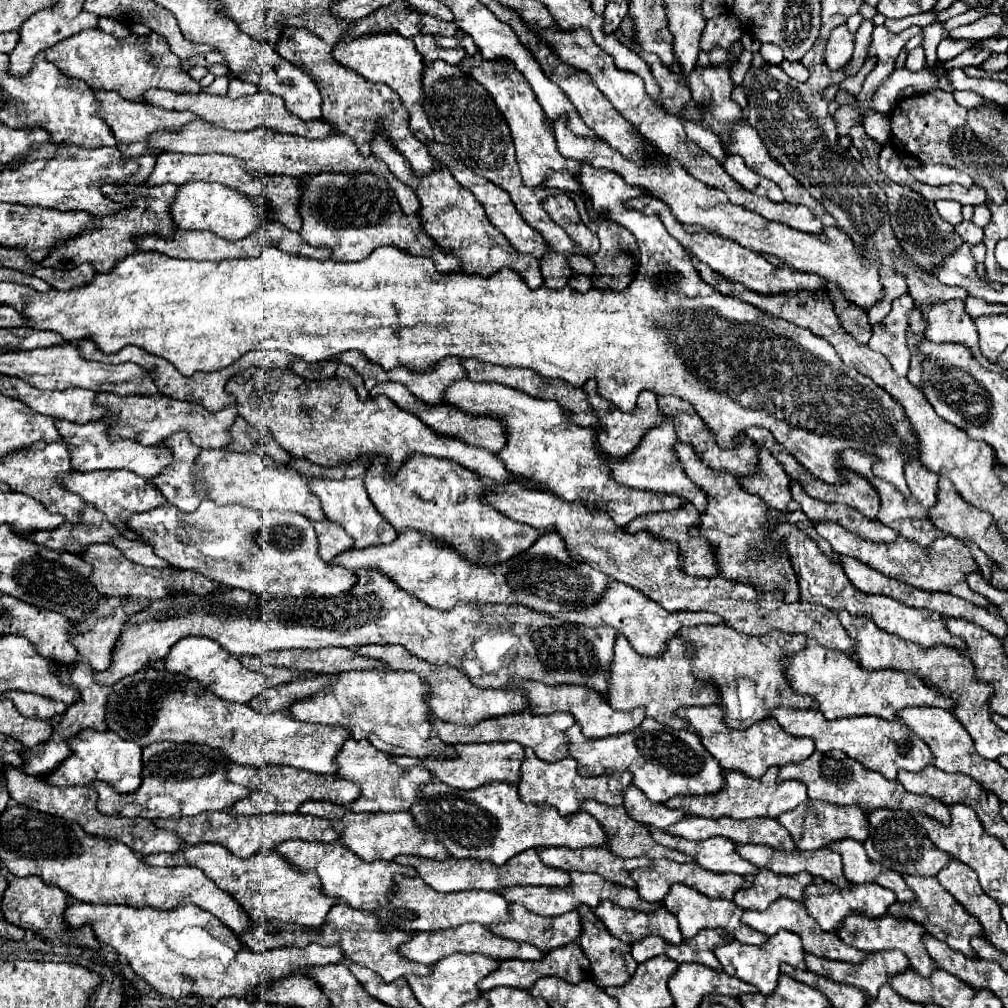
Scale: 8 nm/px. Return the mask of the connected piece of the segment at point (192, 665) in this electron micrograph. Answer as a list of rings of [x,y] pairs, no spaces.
[[[184,637],[180,639],[164,659],[164,669],[172,673],[182,673],[188,679],[196,679],[200,685],[204,685],[212,695],[232,701],[232,703],[250,703],[254,697],[264,693],[268,687],[278,687],[284,683],[290,683],[292,679],[302,677],[302,673],[292,673],[292,669],[276,669],[276,667],[264,667],[260,671],[250,671],[242,667],[238,657],[230,655],[226,649],[216,645],[216,641],[206,637]]]

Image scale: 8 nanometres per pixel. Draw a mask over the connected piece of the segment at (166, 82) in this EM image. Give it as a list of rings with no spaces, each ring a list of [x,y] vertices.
[[[86,29],[84,33],[76,33],[56,45],[48,47],[46,59],[52,61],[64,75],[82,79],[92,89],[116,91],[128,101],[144,101],[144,91],[156,89],[172,89],[176,93],[198,93],[200,83],[194,81],[182,67],[178,57],[168,49],[168,43],[158,33],[150,35],[128,35],[126,39],[116,39],[100,29]]]

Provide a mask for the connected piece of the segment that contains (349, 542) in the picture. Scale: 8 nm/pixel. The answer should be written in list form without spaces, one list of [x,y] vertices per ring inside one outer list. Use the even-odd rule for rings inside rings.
[[[318,521],[314,523],[318,543],[320,543],[320,557],[324,561],[330,561],[332,557],[340,555],[342,551],[348,551],[354,547],[354,539],[336,523],[332,521]]]

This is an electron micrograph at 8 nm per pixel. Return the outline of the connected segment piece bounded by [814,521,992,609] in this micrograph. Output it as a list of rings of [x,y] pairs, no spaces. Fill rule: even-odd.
[[[814,521],[814,527],[816,527],[818,535],[822,539],[826,539],[832,545],[832,551],[836,551],[838,555],[856,557],[862,563],[866,563],[868,567],[872,567],[872,569],[888,575],[888,577],[896,577],[898,581],[906,581],[912,587],[918,587],[918,589],[924,589],[924,591],[950,593],[950,595],[956,595],[956,597],[960,597],[964,601],[970,601],[978,607],[992,609],[992,605],[988,601],[984,601],[984,597],[980,597],[978,593],[968,589],[968,583],[964,583],[964,573],[972,573],[972,569],[976,569],[976,561],[972,561],[972,555],[968,553],[968,547],[956,537],[950,537],[950,535],[940,537],[932,543],[930,549],[922,549],[920,545],[916,545],[914,541],[908,541],[904,537],[898,537],[890,545],[866,541],[860,535],[850,533],[848,529],[840,527],[834,521]]]

